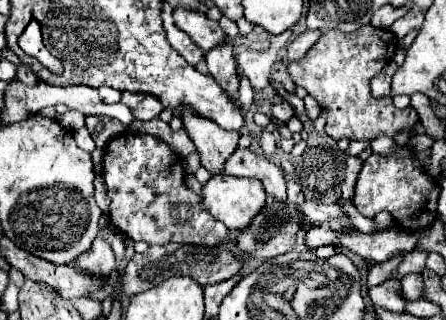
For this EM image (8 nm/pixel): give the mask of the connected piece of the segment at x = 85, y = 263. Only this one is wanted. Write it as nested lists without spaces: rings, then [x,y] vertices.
[[[99,234],[91,248],[85,252],[85,254],[79,254],[77,260],[73,262],[73,266],[77,270],[85,270],[89,274],[95,274],[95,276],[105,276],[109,278],[117,266],[115,262],[115,254],[111,250],[111,244]]]

